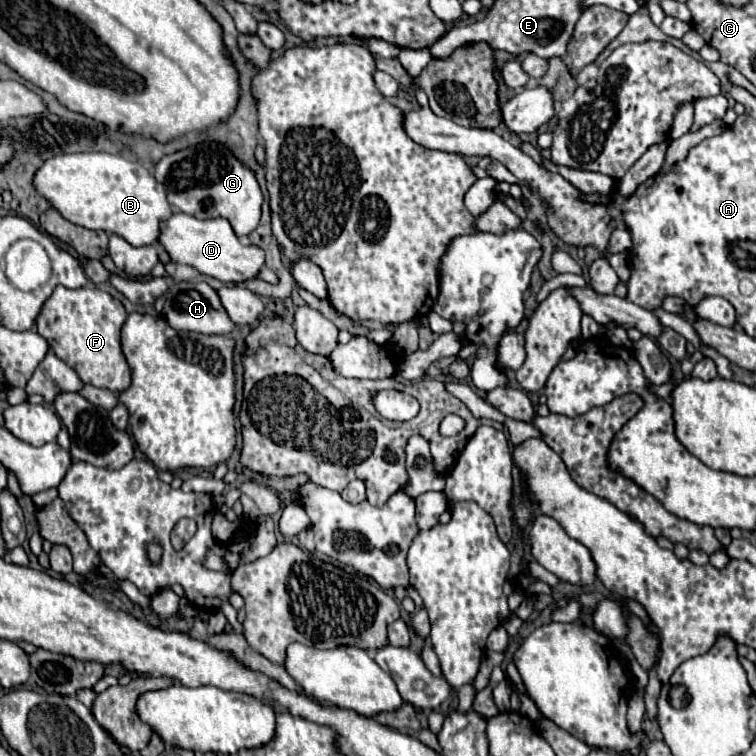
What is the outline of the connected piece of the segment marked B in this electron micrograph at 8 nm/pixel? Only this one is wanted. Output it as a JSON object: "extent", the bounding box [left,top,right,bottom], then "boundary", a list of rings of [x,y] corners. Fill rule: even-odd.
{"extent":[36,153,172,245],"boundary":[[[72,153],[52,157],[36,173],[36,189],[68,221],[86,229],[102,229],[124,237],[130,245],[158,243],[160,223],[172,217],[166,189],[138,161],[112,153]]]}

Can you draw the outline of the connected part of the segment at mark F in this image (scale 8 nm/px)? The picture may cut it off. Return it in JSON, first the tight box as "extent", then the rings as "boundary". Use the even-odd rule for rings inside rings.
{"extent":[36,285,132,393],"boundary":[[[58,285],[44,303],[36,319],[36,329],[48,341],[52,351],[68,363],[84,383],[122,393],[132,383],[132,371],[120,345],[120,331],[126,317],[124,305],[96,287],[66,289]]]}

